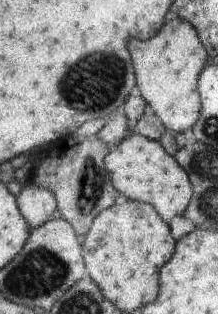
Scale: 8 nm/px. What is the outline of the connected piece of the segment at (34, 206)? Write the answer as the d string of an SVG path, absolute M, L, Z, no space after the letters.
M31 183L24 186L16 199L23 218L29 222L32 229L47 224L58 209L58 202L53 192Z

